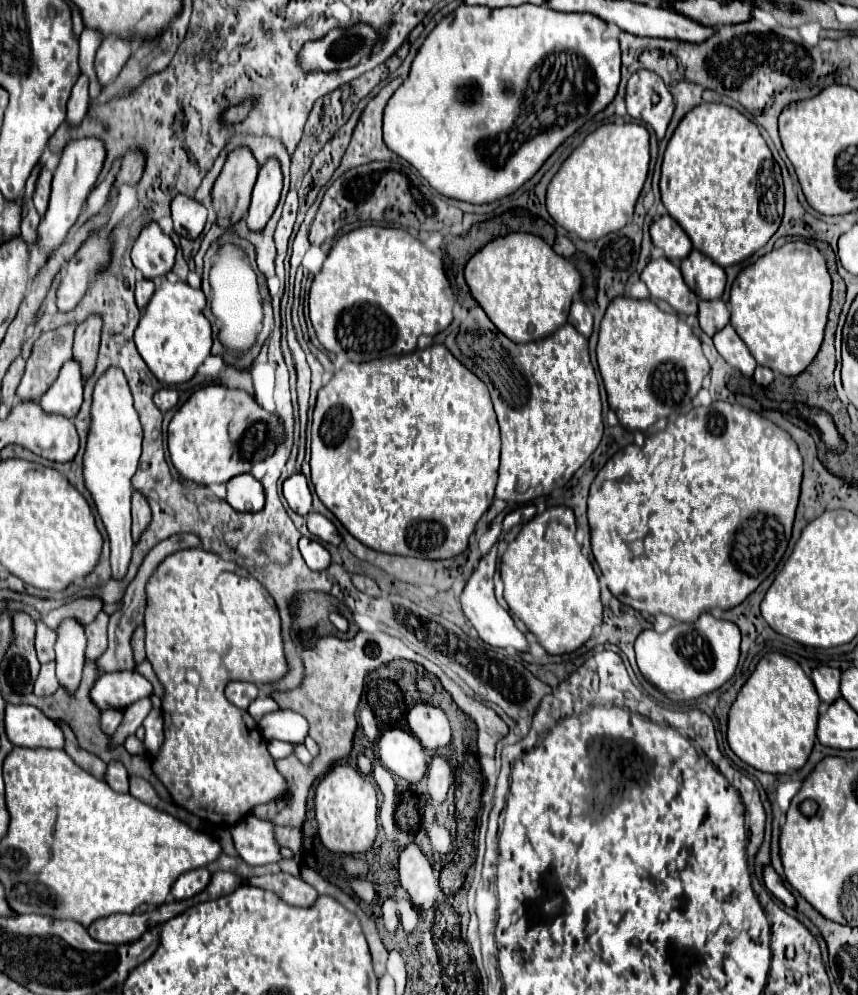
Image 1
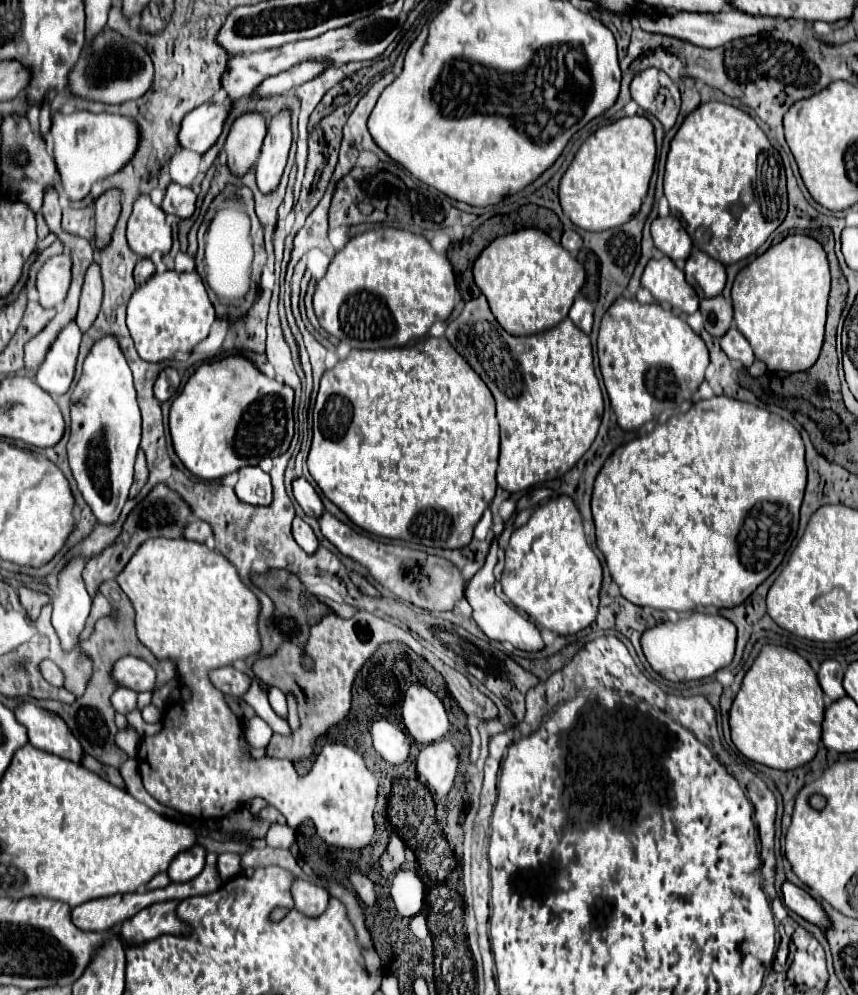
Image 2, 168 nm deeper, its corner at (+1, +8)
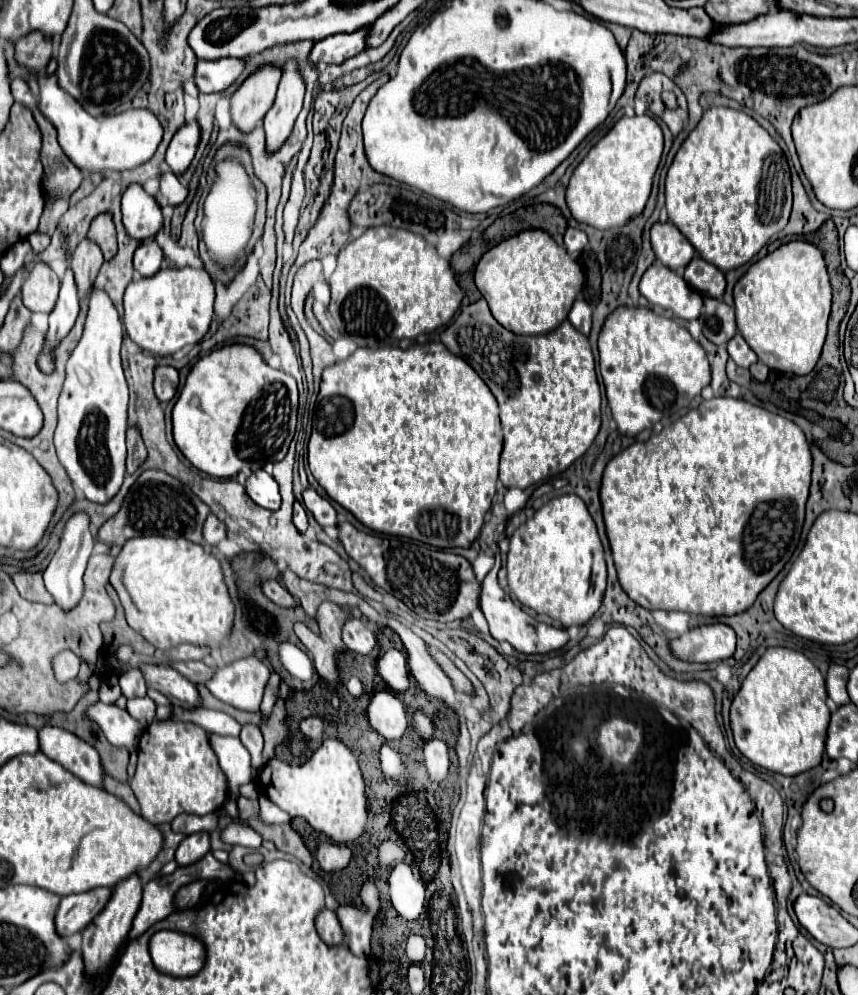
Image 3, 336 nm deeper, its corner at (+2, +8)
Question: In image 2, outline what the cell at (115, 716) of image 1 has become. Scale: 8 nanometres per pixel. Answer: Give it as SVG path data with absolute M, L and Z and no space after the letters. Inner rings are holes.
M119 687L113 695L111 695L111 705L115 709L115 713L131 713L135 709L135 703L137 703L137 693L131 691L131 689L123 689Z

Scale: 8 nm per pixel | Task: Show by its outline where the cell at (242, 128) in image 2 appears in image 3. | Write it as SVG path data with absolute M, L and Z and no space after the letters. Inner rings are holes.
M264 63L232 93L232 121L242 131L248 133L256 125L260 125L262 117L274 103L278 81L280 69L276 65Z

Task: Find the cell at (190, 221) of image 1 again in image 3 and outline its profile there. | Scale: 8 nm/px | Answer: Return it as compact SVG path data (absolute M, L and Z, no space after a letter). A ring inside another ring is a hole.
M162 173L160 175L160 191L158 195L154 195L154 199L158 201L160 207L166 207L166 205L178 205L186 199L188 195L188 189L178 181L178 177L174 173Z

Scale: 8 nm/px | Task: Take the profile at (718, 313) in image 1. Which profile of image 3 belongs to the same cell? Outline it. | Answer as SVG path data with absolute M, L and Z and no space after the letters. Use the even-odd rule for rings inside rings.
M710 297L704 299L700 325L706 339L716 345L726 345L738 331L734 319L734 307L726 305L720 299L710 299Z

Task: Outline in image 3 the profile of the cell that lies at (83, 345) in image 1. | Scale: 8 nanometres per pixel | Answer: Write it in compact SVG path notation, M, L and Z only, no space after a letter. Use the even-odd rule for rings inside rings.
M82 239L70 259L70 269L76 275L76 285L78 285L80 297L84 297L84 293L90 291L90 285L94 285L94 279L98 275L98 269L102 267L102 263L104 263L104 259L102 259L100 247L90 239Z

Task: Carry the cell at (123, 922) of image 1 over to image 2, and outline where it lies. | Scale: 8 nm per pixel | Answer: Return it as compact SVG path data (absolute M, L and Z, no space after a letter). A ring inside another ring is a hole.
M137 893L127 897L105 897L103 901L89 901L87 905L79 905L79 909L71 909L71 919L83 931L113 929L139 911L135 901L131 901L133 897L137 897Z

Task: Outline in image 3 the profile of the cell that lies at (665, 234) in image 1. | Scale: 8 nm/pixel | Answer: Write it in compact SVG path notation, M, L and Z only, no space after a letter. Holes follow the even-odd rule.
M654 223L650 235L652 235L652 249L656 253L656 259L664 267L678 271L692 261L694 247L672 223Z

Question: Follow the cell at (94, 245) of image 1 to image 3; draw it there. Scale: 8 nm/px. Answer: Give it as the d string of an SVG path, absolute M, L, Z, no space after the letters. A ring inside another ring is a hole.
M36 263L22 285L22 303L32 313L50 313L58 299L58 275L46 265Z

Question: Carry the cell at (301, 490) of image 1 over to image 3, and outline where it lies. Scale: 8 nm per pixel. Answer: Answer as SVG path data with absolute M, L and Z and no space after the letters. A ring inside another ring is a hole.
M310 487L310 489L304 491L304 505L306 505L306 509L314 515L314 519L316 519L322 527L328 527L328 525L336 527L336 525L338 525L336 509L332 507L332 503L330 503L328 499L320 497L320 495L316 493L316 489Z

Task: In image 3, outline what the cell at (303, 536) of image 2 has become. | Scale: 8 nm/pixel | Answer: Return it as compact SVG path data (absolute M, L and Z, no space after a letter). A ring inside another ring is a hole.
M294 501L294 525L300 533L304 533L308 527L308 517L306 517L306 511L300 501Z

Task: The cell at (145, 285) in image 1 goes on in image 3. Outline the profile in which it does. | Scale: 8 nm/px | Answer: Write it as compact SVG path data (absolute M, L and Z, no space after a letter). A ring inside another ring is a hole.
M156 241L142 243L142 245L138 245L138 249L134 251L134 269L136 269L142 277L150 277L150 275L158 273L162 259L164 259L164 253L162 253L162 249L158 247Z

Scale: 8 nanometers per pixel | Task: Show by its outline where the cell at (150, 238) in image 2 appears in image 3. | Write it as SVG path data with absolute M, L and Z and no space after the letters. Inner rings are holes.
M130 183L122 193L122 223L130 237L150 241L162 227L162 211L152 195L138 183Z

